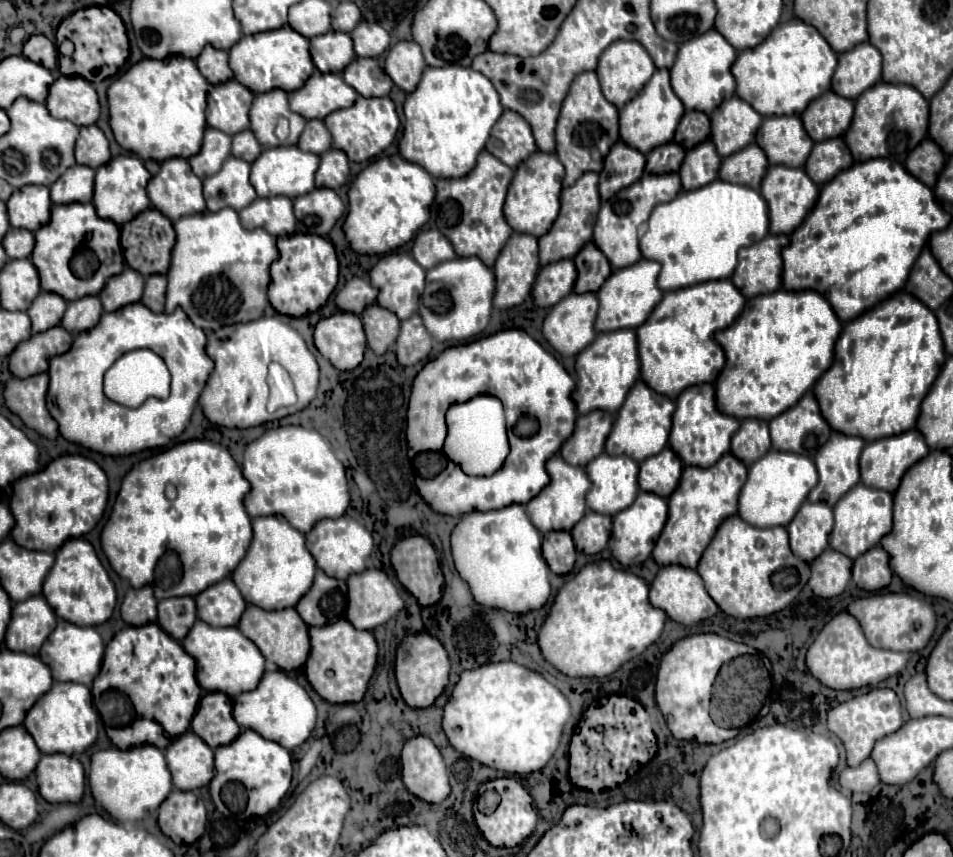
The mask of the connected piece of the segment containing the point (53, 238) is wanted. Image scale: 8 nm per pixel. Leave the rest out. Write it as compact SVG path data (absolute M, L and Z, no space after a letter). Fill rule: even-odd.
M93 203L55 205L51 209L51 221L35 233L35 249L33 249L31 261L39 271L41 287L45 291L57 293L67 301L81 299L85 295L97 295L105 285L105 281L123 269L119 227L109 219L101 219L93 211ZM79 245L89 247L97 253L99 267L97 267L97 273L93 273L91 277L79 277L73 273L71 251L75 251Z

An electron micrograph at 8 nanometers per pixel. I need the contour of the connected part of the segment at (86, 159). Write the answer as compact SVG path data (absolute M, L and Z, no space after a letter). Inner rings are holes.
M97 125L81 127L79 139L75 143L75 159L79 165L87 165L93 169L105 165L111 159L107 137Z

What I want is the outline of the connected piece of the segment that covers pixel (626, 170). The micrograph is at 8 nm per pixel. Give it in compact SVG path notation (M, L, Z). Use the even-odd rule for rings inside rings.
M615 143L605 157L603 171L599 173L599 195L601 201L611 199L617 191L627 187L629 183L635 183L645 169L645 155L639 153L637 149L625 145L625 143Z

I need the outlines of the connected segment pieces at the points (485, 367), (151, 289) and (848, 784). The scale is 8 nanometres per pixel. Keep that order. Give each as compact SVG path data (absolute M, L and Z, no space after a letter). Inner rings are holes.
M521 329L499 331L473 343L449 347L439 353L417 373L413 381L407 409L407 445L413 451L441 451L447 435L445 411L453 403L469 401L475 395L493 395L505 407L510 451L507 463L503 463L503 467L491 477L465 475L459 465L449 461L447 469L435 479L417 481L419 495L433 511L453 517L471 511L503 509L513 503L529 503L529 499L533 499L549 483L549 475L545 471L547 459L555 455L561 443L573 433L577 417L571 399L573 383L575 381L567 375L563 365ZM523 415L535 417L539 421L537 433L521 437L513 431L519 417Z
M165 275L147 277L141 303L145 307L149 307L153 313L161 313L165 307L165 289L167 289L167 277Z
M865 759L861 765L857 767L845 767L839 775L839 783L845 789L851 791L871 791L873 787L879 785L879 775L877 775L877 767L873 763L873 759Z

